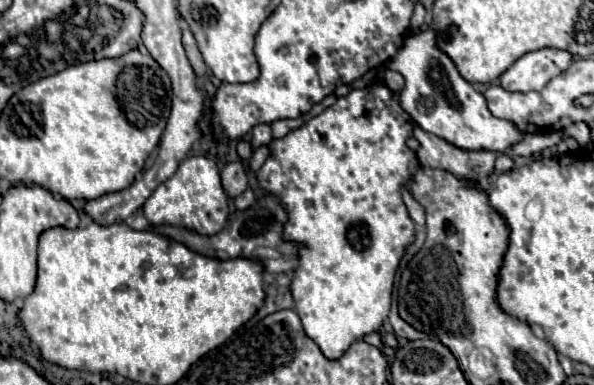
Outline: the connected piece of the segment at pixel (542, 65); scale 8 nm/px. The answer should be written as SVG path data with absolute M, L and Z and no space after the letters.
M564 49L530 51L500 77L500 85L510 91L540 91L552 77L566 71L572 59L574 55Z

